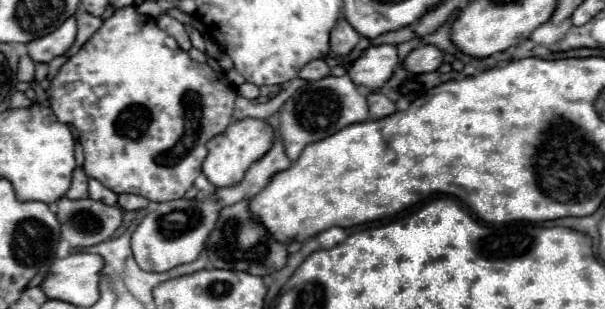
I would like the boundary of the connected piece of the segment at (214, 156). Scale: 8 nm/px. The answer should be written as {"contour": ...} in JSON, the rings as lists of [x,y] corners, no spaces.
{"contour":[[[244,118],[236,120],[228,126],[228,130],[208,142],[208,156],[202,164],[204,176],[218,188],[232,186],[240,182],[240,178],[246,174],[248,166],[256,162],[256,158],[262,158],[274,142],[274,128],[266,120],[256,120],[256,118]]]}

